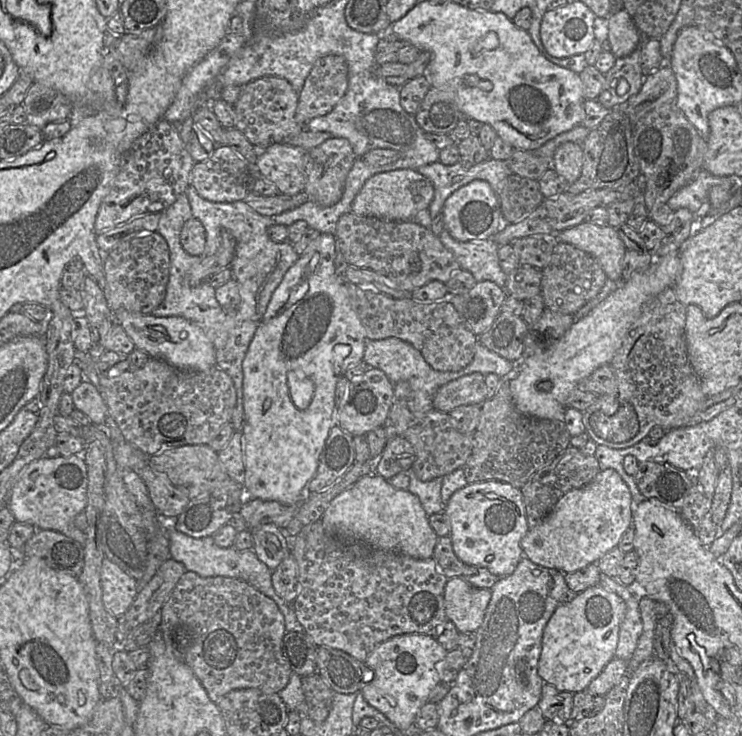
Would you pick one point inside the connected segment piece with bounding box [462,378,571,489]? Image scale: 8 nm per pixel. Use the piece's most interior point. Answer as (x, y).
(510, 447)

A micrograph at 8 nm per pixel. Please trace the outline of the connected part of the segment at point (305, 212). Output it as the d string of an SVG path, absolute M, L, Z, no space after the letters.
M343 194L340 201L330 207L322 207L309 200L299 207L274 216L273 223L288 227L296 221L305 221L309 228L320 233L335 235L339 218L346 213L352 212L352 202L355 197L355 195L347 197L347 195Z

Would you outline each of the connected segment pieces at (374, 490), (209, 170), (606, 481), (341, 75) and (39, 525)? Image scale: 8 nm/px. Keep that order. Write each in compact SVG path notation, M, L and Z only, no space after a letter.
M377 473L360 478L353 486L336 496L325 510L321 522L327 533L350 541L360 541L373 548L394 551L415 559L433 557L438 535L429 524L419 498L408 490L396 489L390 482Z
M220 144L208 159L194 164L190 173L190 185L194 186L201 197L212 202L242 201L251 191L254 173L255 169L233 149Z
M613 469L600 470L587 485L567 492L554 505L548 515L521 539L523 556L531 562L563 574L583 569L618 546L626 530L632 525L632 499L628 486Z
M343 56L319 58L298 95L295 119L300 125L328 114L348 89L348 64Z
M81 456L43 457L26 465L13 486L9 509L15 521L32 524L36 529L53 530L83 545L86 533L74 525L74 518L87 506L87 466Z

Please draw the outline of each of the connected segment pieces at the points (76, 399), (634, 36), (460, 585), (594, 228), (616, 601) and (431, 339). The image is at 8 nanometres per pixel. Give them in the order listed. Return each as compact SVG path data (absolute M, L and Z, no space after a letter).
M84 379L71 393L74 407L83 412L91 423L101 426L109 415L108 407L99 390Z
M624 8L613 10L607 21L610 51L616 58L630 55L640 45L643 36L629 13Z
M462 577L447 580L444 590L444 607L459 633L475 633L483 622L491 599L491 590L476 588Z
M582 222L559 232L556 241L571 244L595 257L607 278L622 279L622 260L627 248L616 228Z
M598 584L578 593L572 601L559 605L543 631L542 650L538 662L538 674L543 682L561 692L575 694L585 691L590 682L615 657L620 623L625 609L625 602L619 596L606 591Z
M346 282L346 288L351 306L365 329L367 341L386 338L403 340L416 348L434 370L441 372L458 372L473 360L478 337L466 326L452 303L420 303L411 296L393 299L350 282Z

